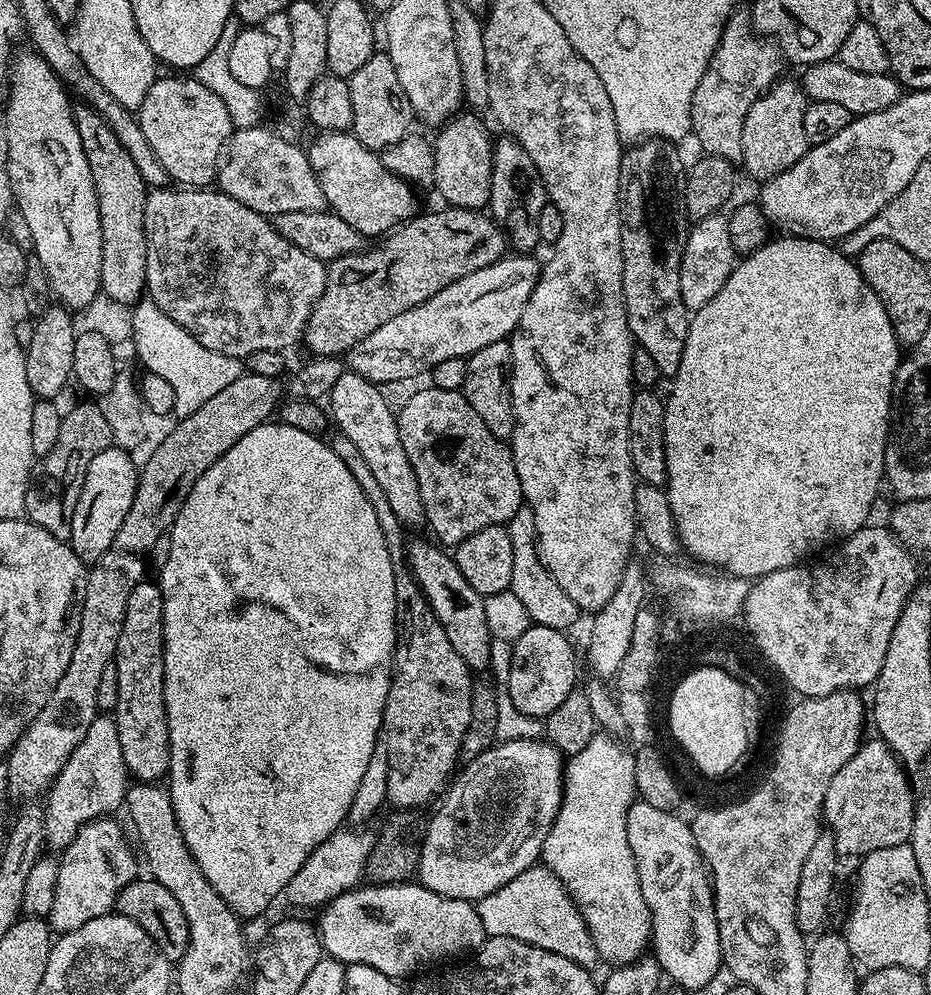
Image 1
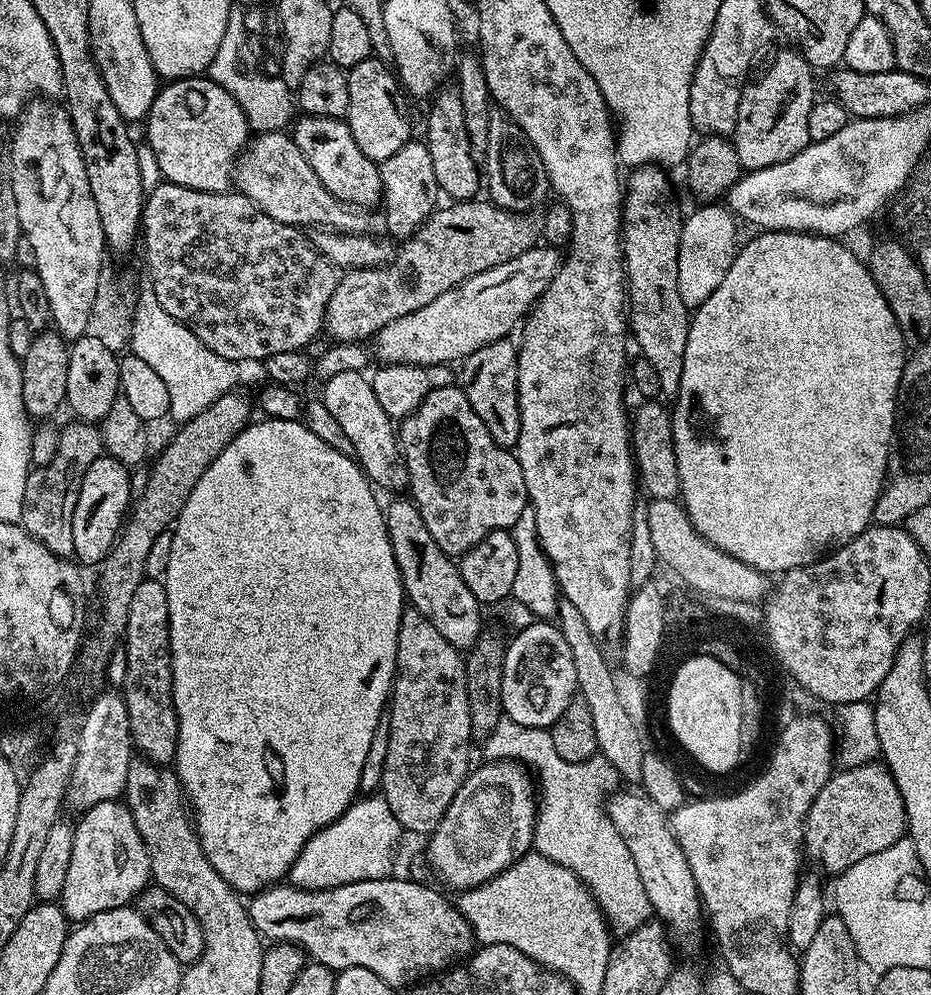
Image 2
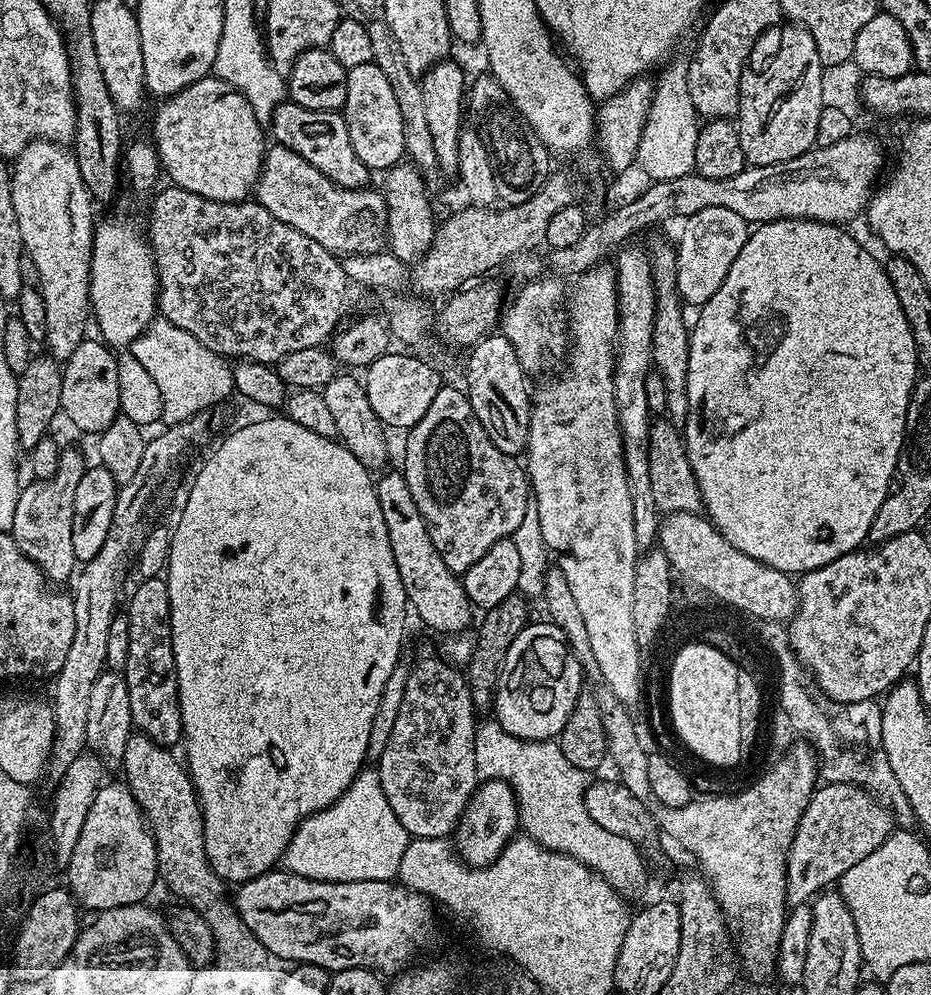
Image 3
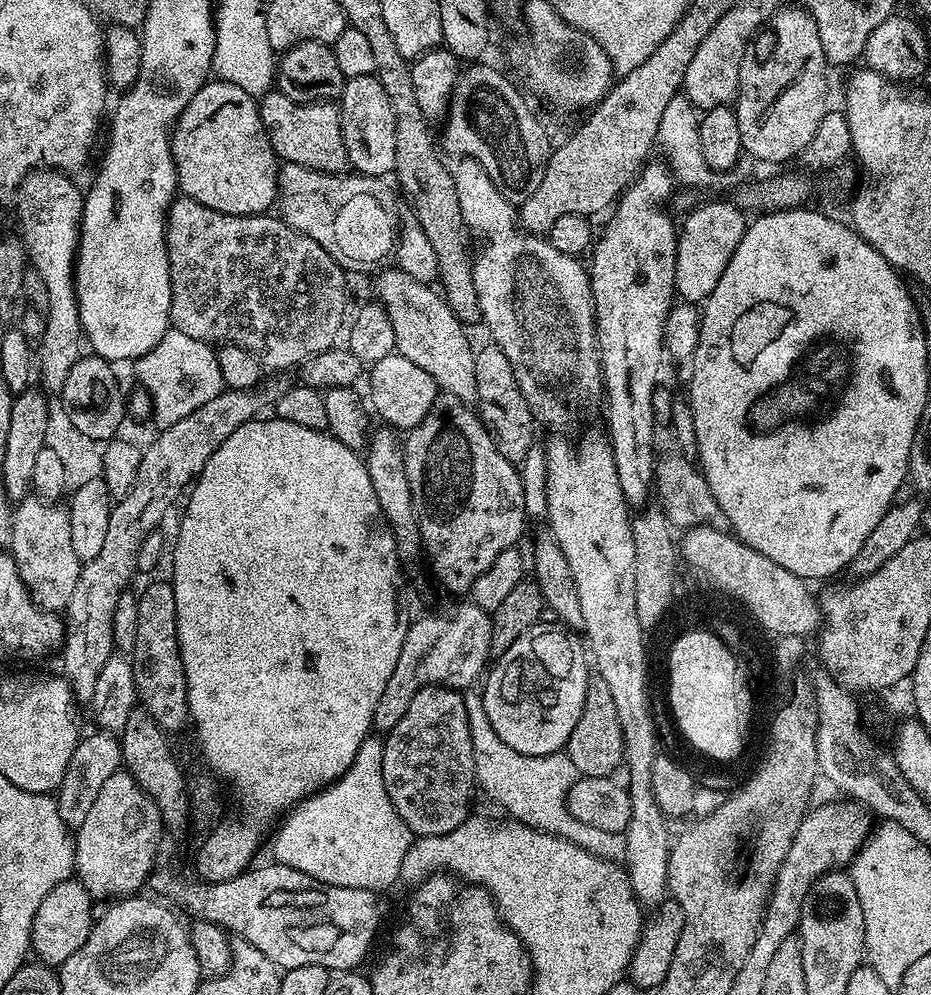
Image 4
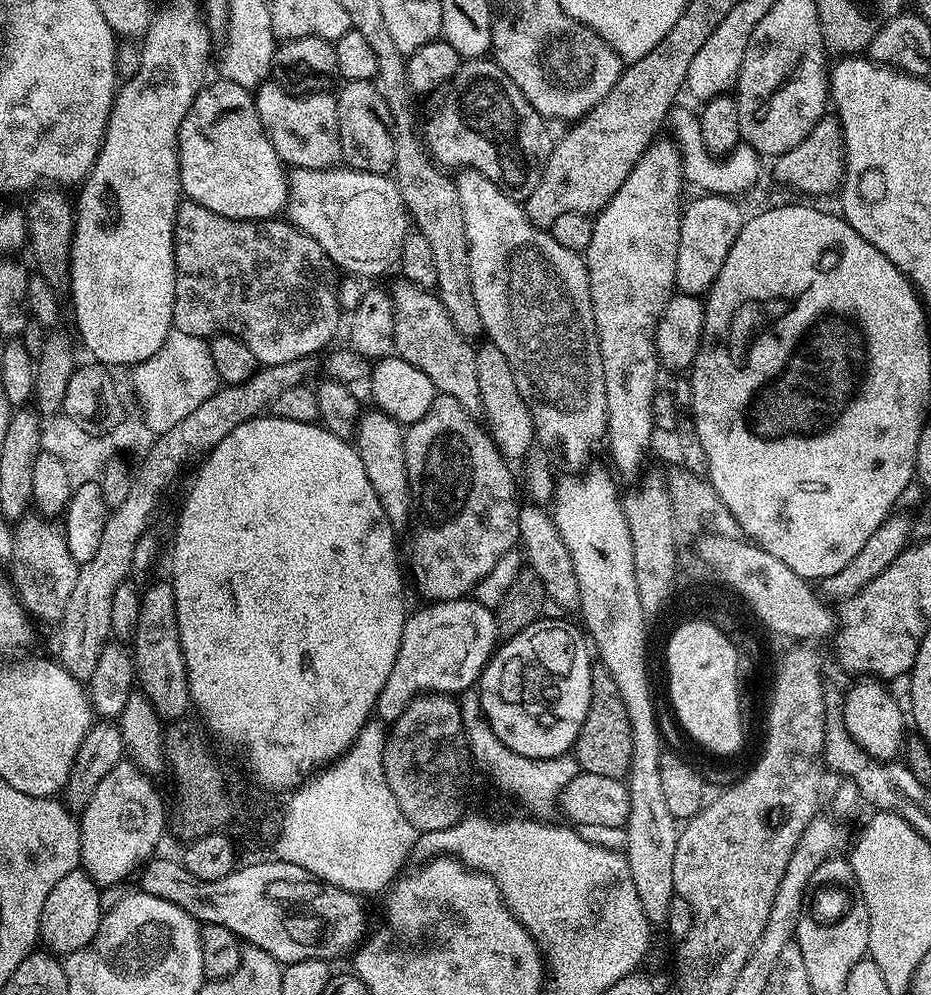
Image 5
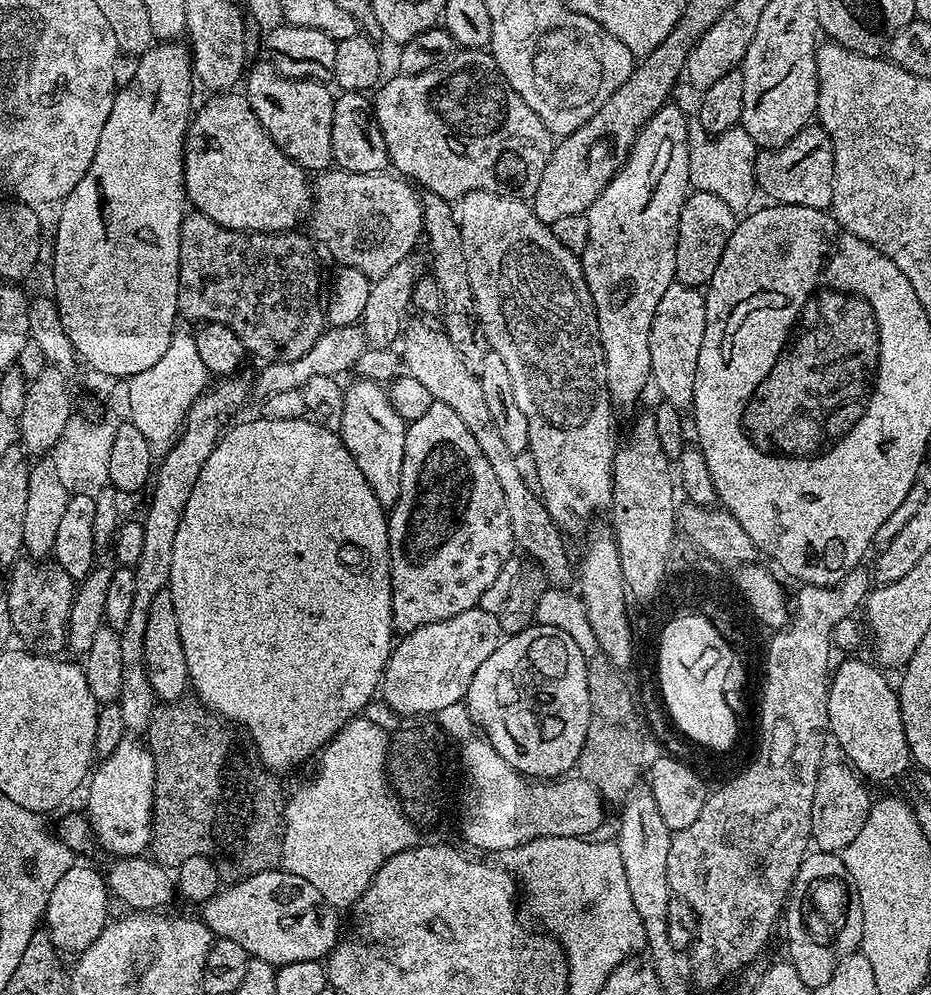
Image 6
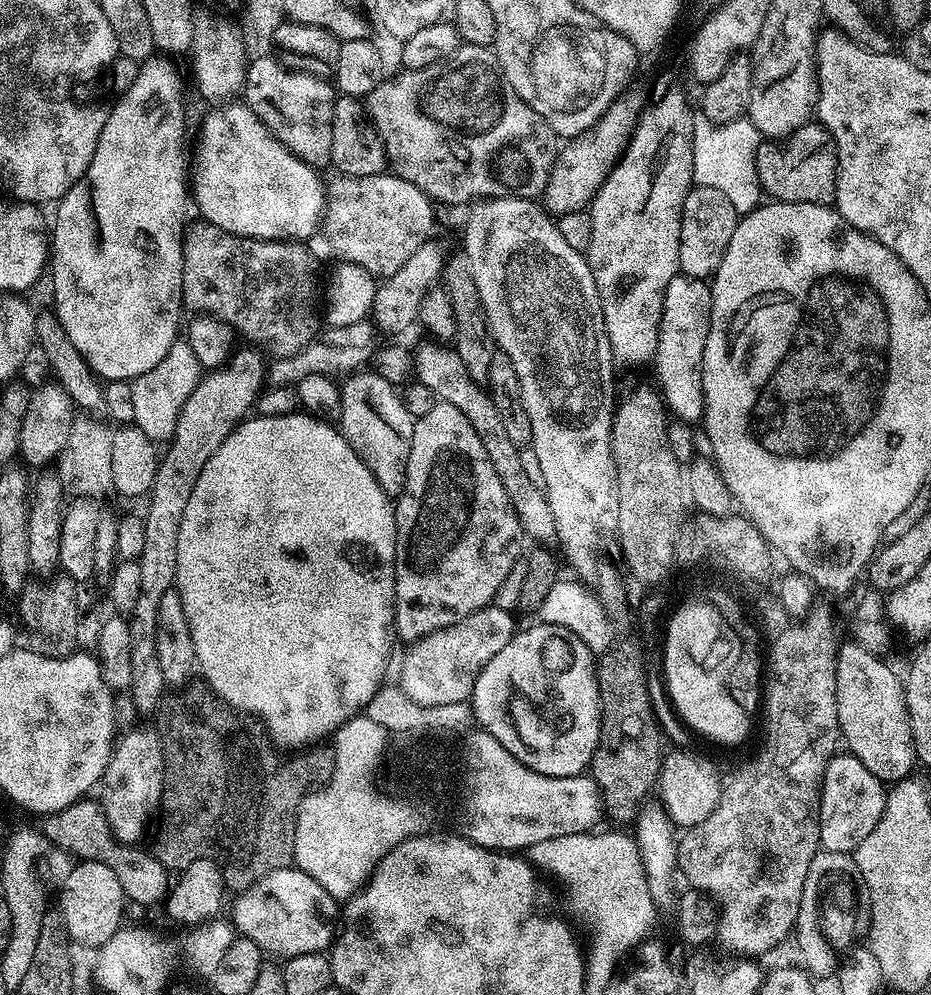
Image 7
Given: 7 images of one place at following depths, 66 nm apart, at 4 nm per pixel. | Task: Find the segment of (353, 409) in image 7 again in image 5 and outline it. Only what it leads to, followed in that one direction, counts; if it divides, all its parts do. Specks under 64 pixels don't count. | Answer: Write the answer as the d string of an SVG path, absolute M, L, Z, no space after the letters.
M373 410L365 411L356 421L354 447L362 458L362 466L366 466L366 478L370 478L370 486L374 486L374 494L378 494L378 502L382 502L382 510L392 525L407 525L410 520L412 488L408 484L406 470L406 454L404 453L405 429L386 413Z

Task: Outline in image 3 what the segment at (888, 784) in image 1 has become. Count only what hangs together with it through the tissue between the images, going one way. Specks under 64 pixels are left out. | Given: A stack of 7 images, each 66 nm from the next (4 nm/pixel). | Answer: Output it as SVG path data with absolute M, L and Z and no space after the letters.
M824 784L817 787L808 800L806 810L796 827L792 845L788 851L788 865L786 866L786 898L789 905L807 904L817 894L835 885L850 866L862 862L869 854L874 854L882 842L891 836L894 831L892 812L881 804L876 797L853 784Z

